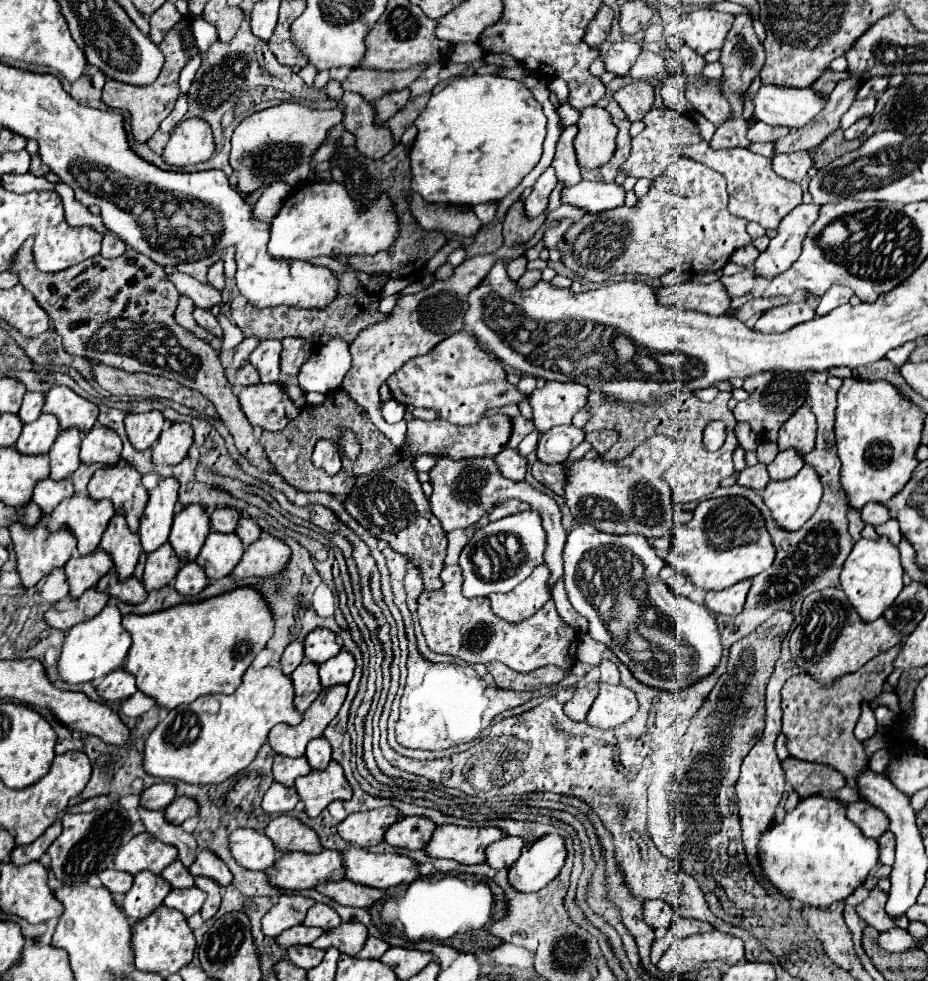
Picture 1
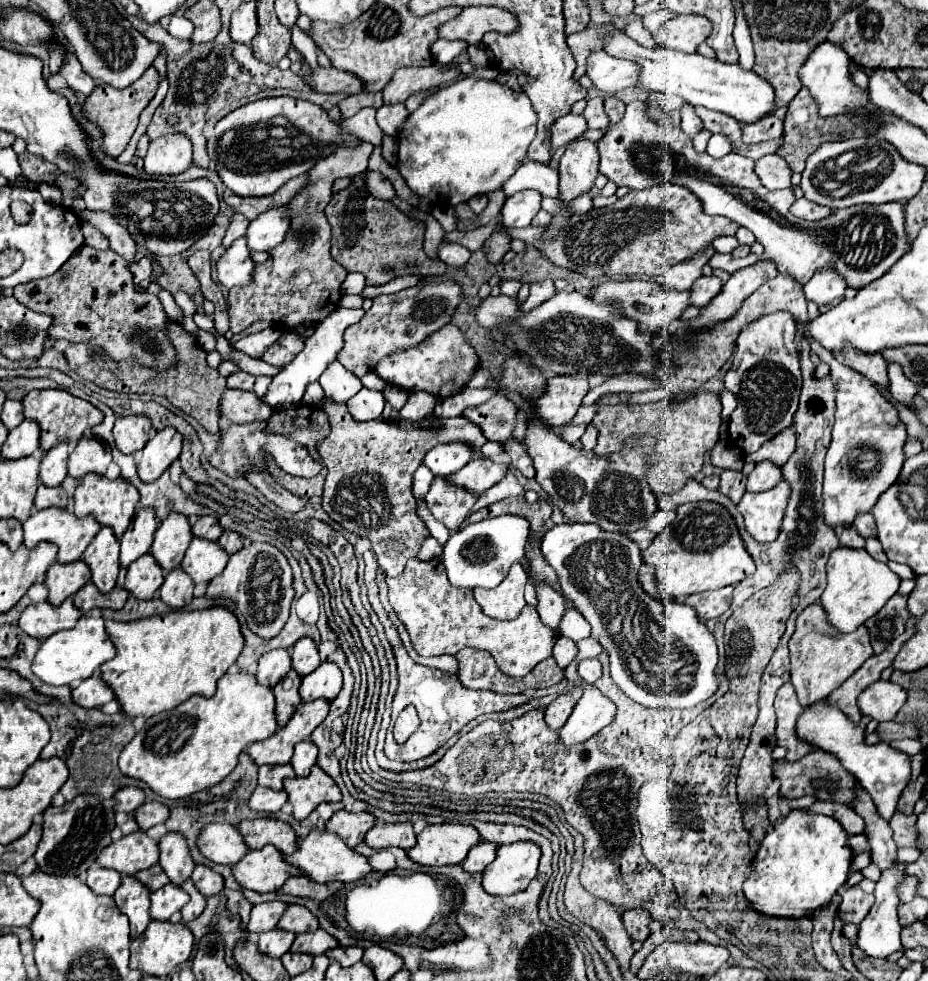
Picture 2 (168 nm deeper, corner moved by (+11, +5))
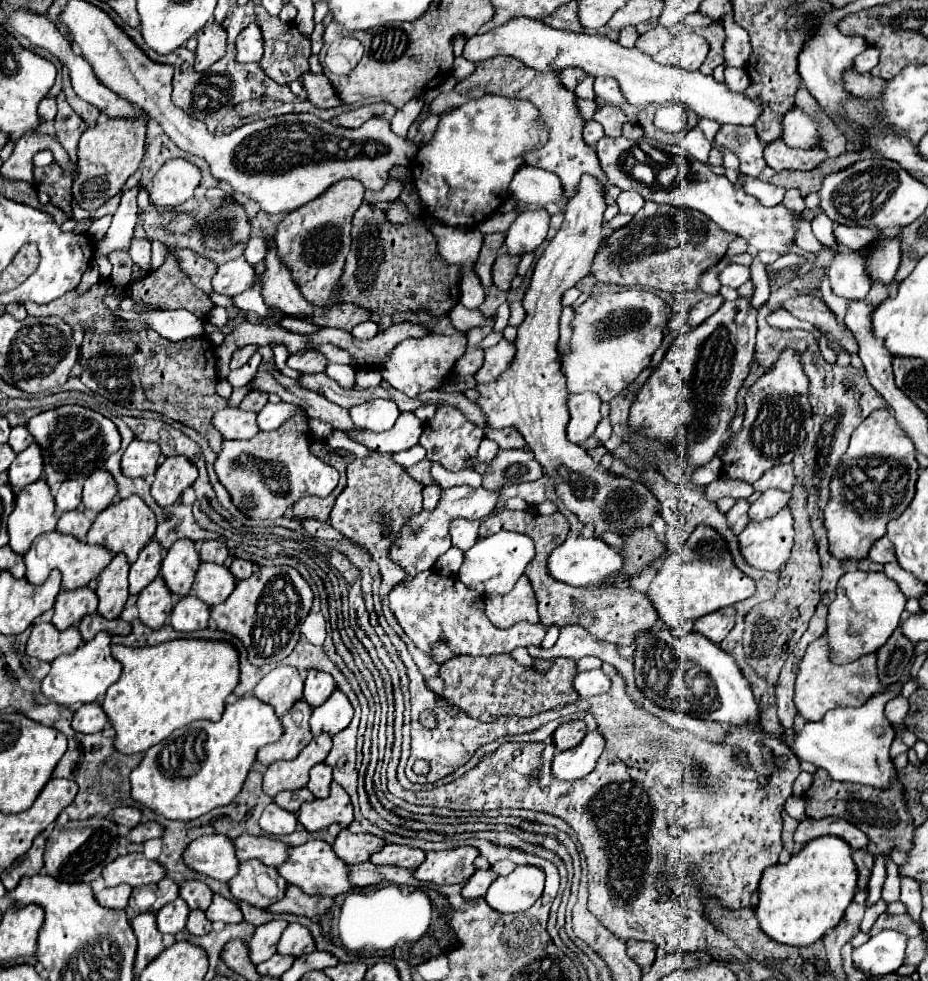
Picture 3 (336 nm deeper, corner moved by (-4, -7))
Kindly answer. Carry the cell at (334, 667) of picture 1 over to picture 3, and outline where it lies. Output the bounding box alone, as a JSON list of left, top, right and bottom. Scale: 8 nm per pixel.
[311,689,353,737]

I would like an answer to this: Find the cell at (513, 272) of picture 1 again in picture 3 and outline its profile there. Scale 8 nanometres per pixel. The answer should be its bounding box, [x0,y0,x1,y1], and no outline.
[449,303,494,331]

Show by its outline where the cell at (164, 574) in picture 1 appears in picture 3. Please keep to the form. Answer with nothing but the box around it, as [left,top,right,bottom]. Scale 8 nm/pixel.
[137,577,173,629]

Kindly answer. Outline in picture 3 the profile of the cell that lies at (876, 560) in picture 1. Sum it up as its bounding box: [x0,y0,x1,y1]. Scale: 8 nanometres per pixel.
[825,573,907,663]

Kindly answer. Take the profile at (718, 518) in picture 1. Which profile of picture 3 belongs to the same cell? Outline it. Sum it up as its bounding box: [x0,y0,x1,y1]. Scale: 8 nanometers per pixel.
[647,527,755,629]

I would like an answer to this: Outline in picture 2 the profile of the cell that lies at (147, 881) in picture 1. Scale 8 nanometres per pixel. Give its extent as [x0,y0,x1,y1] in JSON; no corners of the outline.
[114,877,150,937]

